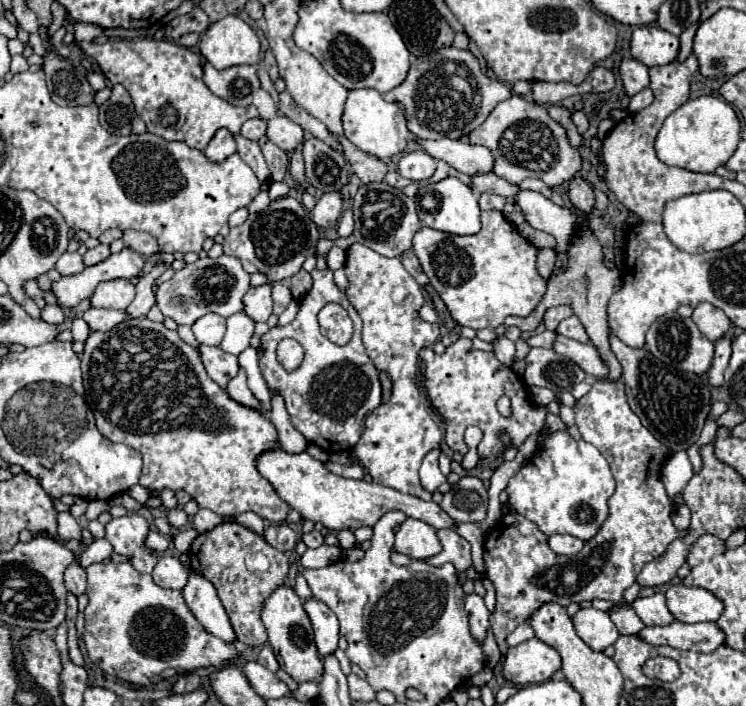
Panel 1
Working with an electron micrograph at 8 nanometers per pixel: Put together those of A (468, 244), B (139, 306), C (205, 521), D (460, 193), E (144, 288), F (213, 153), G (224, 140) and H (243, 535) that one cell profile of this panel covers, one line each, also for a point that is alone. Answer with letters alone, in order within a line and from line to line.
A
B E
C
D
F G
H

